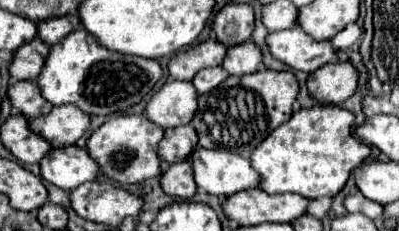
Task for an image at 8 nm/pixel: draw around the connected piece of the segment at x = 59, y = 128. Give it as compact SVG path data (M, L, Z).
M55 106L47 116L29 120L29 128L53 148L75 144L89 128L89 116L77 106Z

